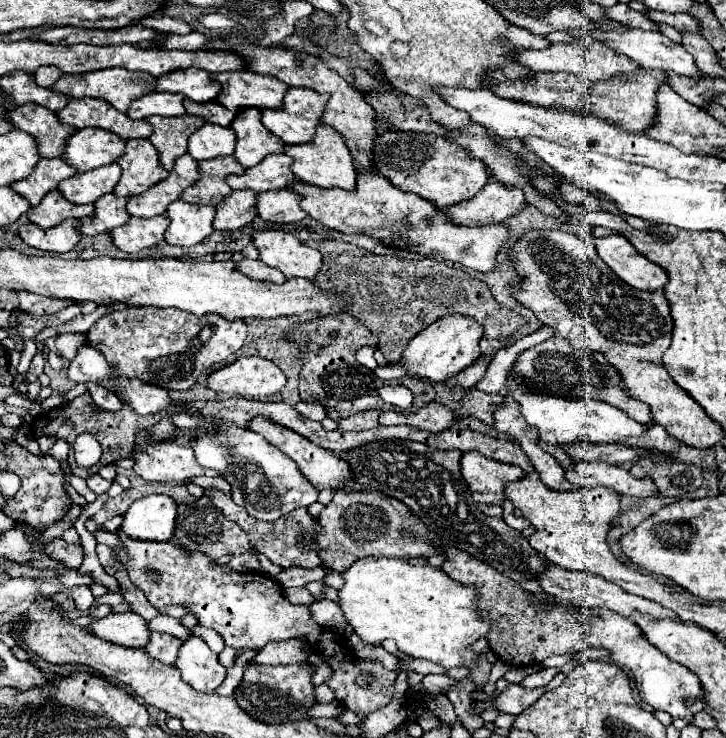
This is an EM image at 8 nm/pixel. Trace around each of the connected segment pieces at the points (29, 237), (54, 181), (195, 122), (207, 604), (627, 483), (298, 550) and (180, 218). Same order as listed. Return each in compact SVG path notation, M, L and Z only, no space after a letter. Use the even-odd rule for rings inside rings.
M63 220L61 224L47 230L41 230L35 224L23 224L19 226L19 236L31 248L63 254L75 248L81 238L81 232L75 220Z
M41 158L37 162L37 166L33 168L33 172L25 180L13 182L11 188L17 194L25 196L31 206L37 206L39 200L47 192L55 190L61 180L71 178L73 174L75 174L75 168L71 168L69 164L65 164L65 160L61 160L61 158L53 158L53 160Z
M149 116L147 122L153 126L153 134L149 136L151 144L159 152L159 162L165 170L173 168L173 160L187 152L187 138L205 124L205 120L197 116Z
M121 534L119 538L123 548L115 554L127 564L131 582L145 592L147 600L155 608L163 608L167 604L185 604L189 612L197 616L201 626L219 632L225 644L233 646L235 650L261 650L269 640L305 640L315 652L321 654L321 660L331 666L333 674L327 678L327 686L335 692L335 698L343 704L343 708L355 712L361 722L371 712L385 708L391 702L395 694L397 672L389 672L377 660L355 660L355 654L347 648L341 632L317 624L311 618L309 606L291 604L273 578L267 578L261 572L241 574L229 570L227 566L219 566L215 560L209 560L209 556L201 556L201 552L181 552L181 548L177 548L177 544L171 540L165 544L149 544L141 540L125 540ZM149 572L157 572L157 580L147 578ZM359 672L371 672L375 682L369 688L357 688L355 676Z
M583 460L579 464L573 462L573 466L565 470L565 478L577 488L605 486L615 490L617 494L627 494L627 496L639 496L639 498L657 496L653 480L633 478L625 468L601 460Z
M207 488L205 490L205 496L209 496L209 500L213 500L213 504L223 512L223 516L227 520L233 520L237 522L249 536L251 544L263 552L273 564L281 566L281 568L289 568L289 566L303 566L303 568L315 568L319 566L319 556L315 550L309 550L309 546L313 544L313 534L315 534L315 528L317 528L317 522L315 518L311 518L307 514L307 508L295 508L293 512L289 512L289 516L283 516L281 520L275 520L275 522L259 522L259 520L253 520L245 510L241 510L229 494L217 490L217 488Z
M175 200L167 206L167 218L171 224L165 230L165 240L173 246L195 246L213 232L215 208Z

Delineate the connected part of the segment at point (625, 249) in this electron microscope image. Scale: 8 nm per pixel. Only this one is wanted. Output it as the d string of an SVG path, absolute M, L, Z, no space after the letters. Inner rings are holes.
M621 234L593 240L599 258L629 286L637 290L659 290L665 286L665 270L645 260Z

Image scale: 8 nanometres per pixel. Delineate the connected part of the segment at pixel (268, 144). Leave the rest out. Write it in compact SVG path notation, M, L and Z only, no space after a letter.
M257 108L239 110L229 128L237 136L233 156L245 168L257 166L265 156L283 150L283 142L261 124L261 110Z

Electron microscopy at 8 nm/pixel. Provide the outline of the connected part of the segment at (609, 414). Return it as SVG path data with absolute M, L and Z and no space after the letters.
M517 374L507 376L507 390L517 400L527 424L539 430L539 436L545 444L571 444L571 442L603 444L603 442L619 442L627 436L641 436L647 432L643 424L629 418L623 410L607 402L599 402L593 398L569 400L569 398L553 396L553 394L537 394L535 390L529 390L523 378L519 378Z

